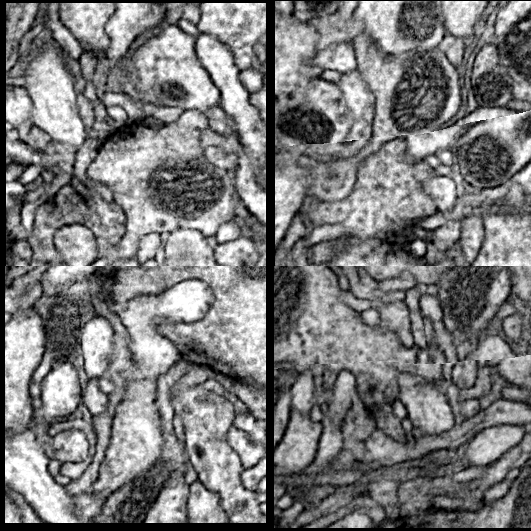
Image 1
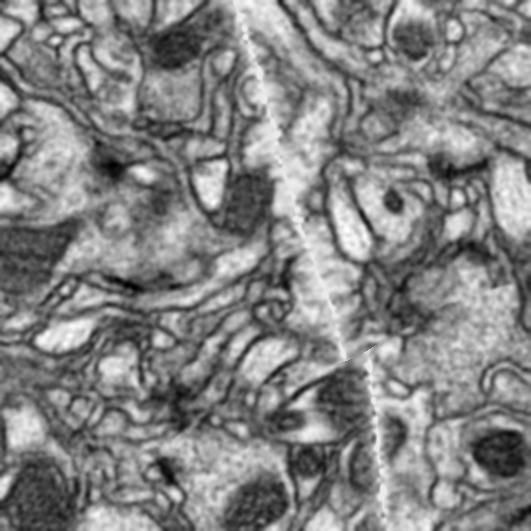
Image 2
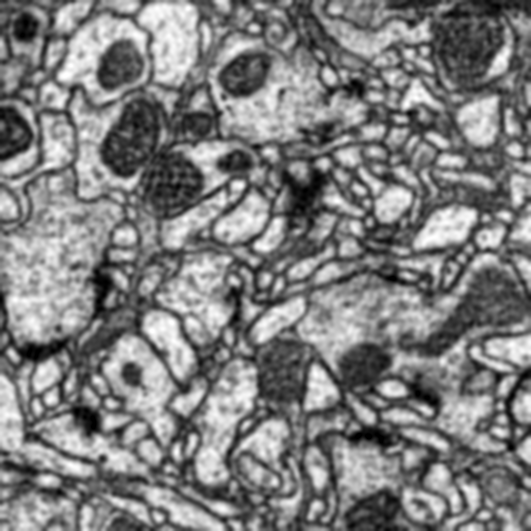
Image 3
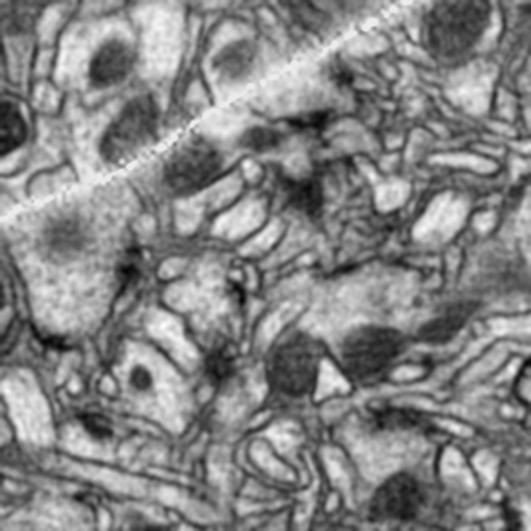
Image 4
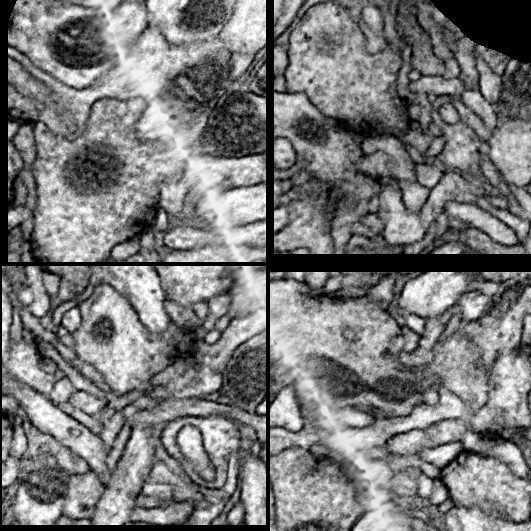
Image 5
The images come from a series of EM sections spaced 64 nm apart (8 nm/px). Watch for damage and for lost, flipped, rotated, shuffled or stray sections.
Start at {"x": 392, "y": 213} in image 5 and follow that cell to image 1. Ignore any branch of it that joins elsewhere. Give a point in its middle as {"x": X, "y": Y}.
{"x": 427, "y": 406}

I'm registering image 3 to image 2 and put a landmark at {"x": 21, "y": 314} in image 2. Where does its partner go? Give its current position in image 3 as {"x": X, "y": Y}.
{"x": 495, "y": 238}

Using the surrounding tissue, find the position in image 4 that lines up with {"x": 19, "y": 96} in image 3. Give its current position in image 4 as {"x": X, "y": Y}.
{"x": 13, "y": 93}

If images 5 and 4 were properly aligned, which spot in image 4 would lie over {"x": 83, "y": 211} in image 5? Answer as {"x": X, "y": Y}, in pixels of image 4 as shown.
{"x": 71, "y": 280}

